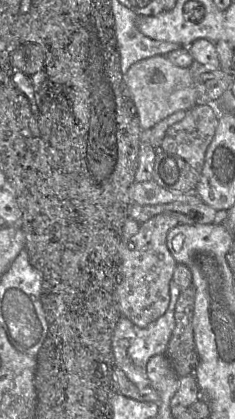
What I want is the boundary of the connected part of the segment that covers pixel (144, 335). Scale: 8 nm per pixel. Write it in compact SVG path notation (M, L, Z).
M171 281L169 292L169 307L156 321L152 322L147 327L140 328L121 315L112 336L112 351L115 366L122 370L128 379L139 388L145 388L150 385L146 365L151 357L166 354L169 339L175 328L175 305L181 293L181 289Z

